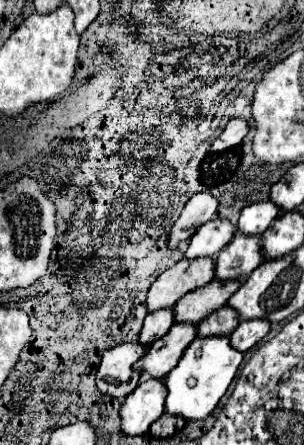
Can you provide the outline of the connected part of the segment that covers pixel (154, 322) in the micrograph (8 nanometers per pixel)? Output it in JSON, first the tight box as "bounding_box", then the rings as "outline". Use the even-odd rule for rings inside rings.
{"bounding_box":[138,309,174,345],"outline":[[[160,309],[160,311],[154,311],[154,313],[146,315],[144,327],[142,327],[140,335],[138,335],[138,343],[152,345],[160,337],[164,337],[164,333],[172,327],[172,323],[174,323],[172,309]]]}

